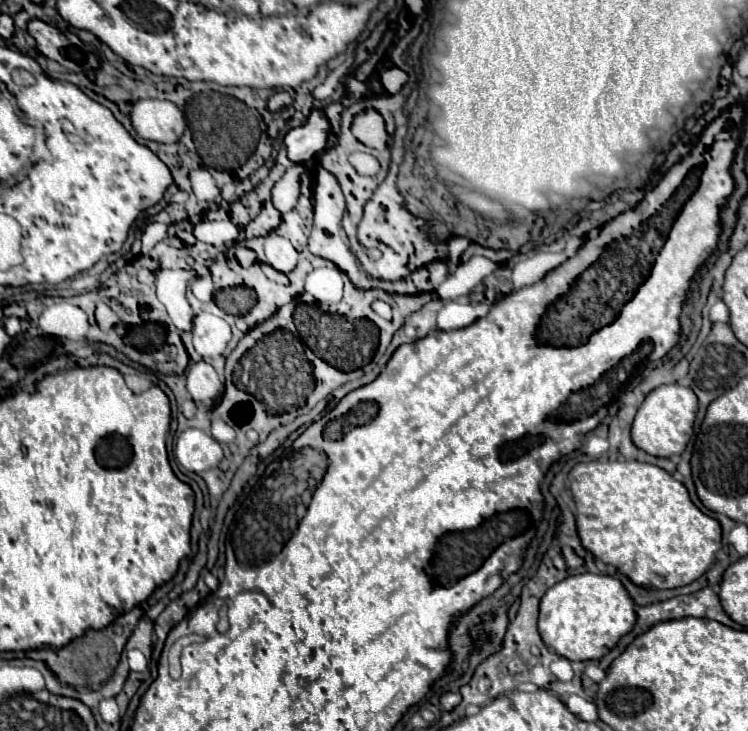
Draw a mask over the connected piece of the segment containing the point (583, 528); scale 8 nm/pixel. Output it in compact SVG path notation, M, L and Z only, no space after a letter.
M593 460L593 462L581 462L577 466L571 468L569 472L569 488L573 492L573 500L575 500L575 520L577 520L577 534L581 538L581 544L587 552L591 552L595 558L603 560L605 564L615 566L621 574L625 574L633 584L643 586L643 588L653 588L653 590L661 590L661 588L679 588L685 586L693 580L697 580L699 576L703 576L707 572L707 568L713 564L715 560L715 552L721 548L721 526L715 518L705 516L691 500L689 494L685 490L685 486L677 480L673 480L665 470L661 470L659 466L653 464L643 464L643 462L635 462L635 460L625 460L625 462L617 462L617 460Z

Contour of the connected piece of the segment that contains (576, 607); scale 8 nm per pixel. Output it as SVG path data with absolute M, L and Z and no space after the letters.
M577 574L551 586L539 602L537 630L547 648L575 660L599 660L635 624L635 604L623 584L611 576Z

